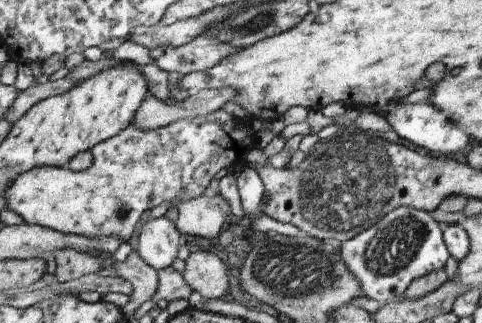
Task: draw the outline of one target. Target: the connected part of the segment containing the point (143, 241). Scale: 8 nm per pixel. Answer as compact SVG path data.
M165 216L150 218L138 236L137 251L143 261L157 271L171 266L180 248L181 233L175 222Z

